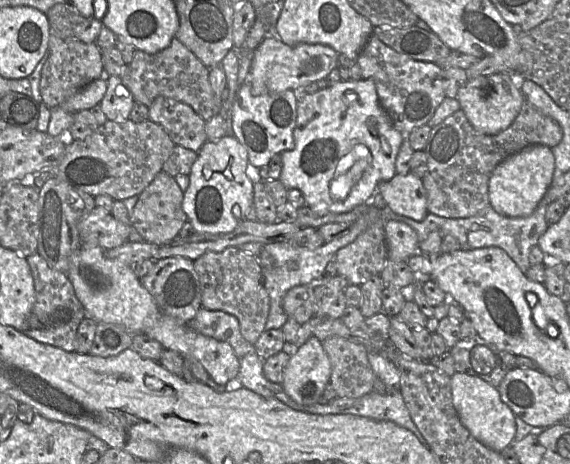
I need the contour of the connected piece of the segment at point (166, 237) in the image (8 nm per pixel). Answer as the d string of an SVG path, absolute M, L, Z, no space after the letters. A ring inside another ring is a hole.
M159 172L153 181L138 195L130 225L145 242L157 245L171 243L178 237L182 226L188 220L182 209L183 197L184 191L181 190L175 178L166 172Z

